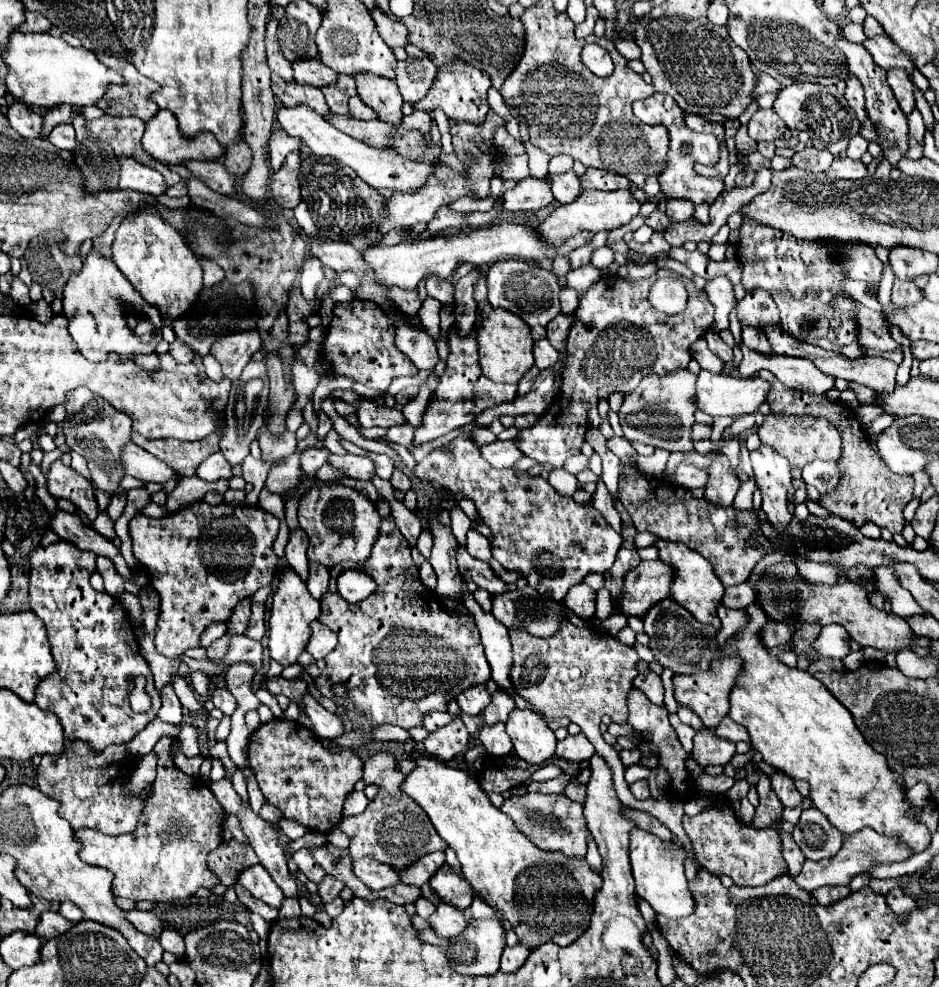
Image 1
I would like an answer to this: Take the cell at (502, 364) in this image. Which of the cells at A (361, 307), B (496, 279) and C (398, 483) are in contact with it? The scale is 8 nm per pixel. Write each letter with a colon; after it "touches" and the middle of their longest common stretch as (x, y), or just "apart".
A: apart
B: touches (514, 315)
C: apart

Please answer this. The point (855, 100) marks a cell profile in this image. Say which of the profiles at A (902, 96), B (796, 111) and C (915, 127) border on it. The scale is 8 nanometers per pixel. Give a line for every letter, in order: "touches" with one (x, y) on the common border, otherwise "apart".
A: apart
B: touches (851, 108)
C: apart

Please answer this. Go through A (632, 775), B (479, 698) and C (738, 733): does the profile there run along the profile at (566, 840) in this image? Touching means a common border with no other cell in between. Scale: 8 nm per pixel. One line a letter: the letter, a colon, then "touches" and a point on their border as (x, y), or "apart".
A: apart
B: apart
C: apart

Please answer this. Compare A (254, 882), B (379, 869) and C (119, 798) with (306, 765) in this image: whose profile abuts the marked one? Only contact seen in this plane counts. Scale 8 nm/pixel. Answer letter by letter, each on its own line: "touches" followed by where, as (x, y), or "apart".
A: apart
B: apart
C: apart

